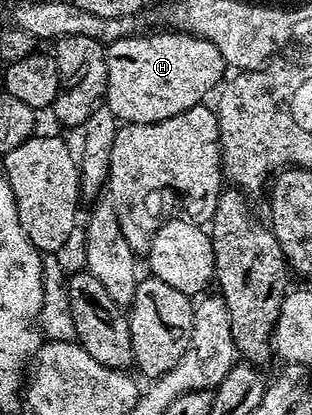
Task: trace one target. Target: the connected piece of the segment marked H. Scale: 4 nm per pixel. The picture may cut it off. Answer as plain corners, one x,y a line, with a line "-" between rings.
175,29
167,30
160,31
157,35
137,33
128,39
119,39
107,44
108,90
106,92
106,106
121,124
166,121
167,118
174,117
176,114
198,106
207,100
207,95
212,90
213,94
225,78
226,64
222,53
218,53
218,49
214,49
214,45
210,45
210,41

